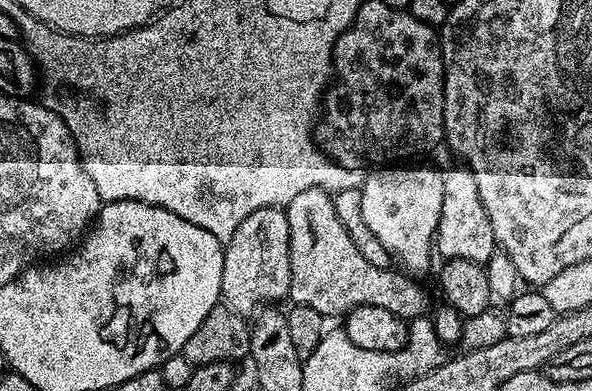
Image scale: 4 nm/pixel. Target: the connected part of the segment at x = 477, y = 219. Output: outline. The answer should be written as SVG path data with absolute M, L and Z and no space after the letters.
M464 166L444 173L443 210L439 214L439 226L435 237L435 252L442 261L466 260L485 266L497 248L491 222L479 202L479 186L475 186L475 174Z

